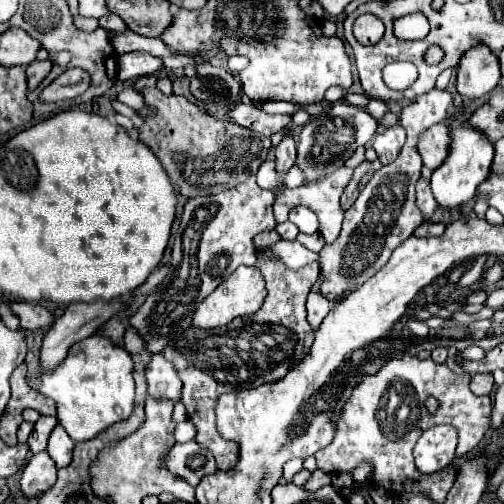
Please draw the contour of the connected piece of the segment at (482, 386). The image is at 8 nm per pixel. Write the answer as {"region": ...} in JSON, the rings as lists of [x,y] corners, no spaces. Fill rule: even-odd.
{"region":[[[476,374],[476,376],[472,376],[470,390],[474,394],[478,394],[478,396],[492,394],[492,390],[494,390],[494,378],[492,378],[492,374]]]}

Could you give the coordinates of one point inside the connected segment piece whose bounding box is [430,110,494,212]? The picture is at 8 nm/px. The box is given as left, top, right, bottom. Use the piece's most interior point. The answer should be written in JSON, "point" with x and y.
{"point":[456,181]}

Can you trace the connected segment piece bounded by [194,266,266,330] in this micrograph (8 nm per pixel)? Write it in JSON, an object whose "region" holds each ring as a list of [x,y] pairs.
{"region":[[[240,266],[226,282],[222,282],[214,294],[210,294],[210,298],[206,298],[196,314],[194,314],[194,326],[202,328],[202,330],[212,330],[212,328],[220,328],[230,324],[234,318],[238,316],[248,316],[254,314],[254,310],[258,310],[262,306],[266,298],[266,288],[264,288],[264,276],[258,268],[254,266]]]}

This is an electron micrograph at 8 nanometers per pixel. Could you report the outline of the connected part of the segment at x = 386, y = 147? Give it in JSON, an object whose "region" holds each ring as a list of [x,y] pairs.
{"region":[[[396,124],[392,128],[380,130],[372,142],[372,148],[378,154],[378,160],[386,166],[400,154],[404,140],[406,140],[406,130],[400,124]]]}

